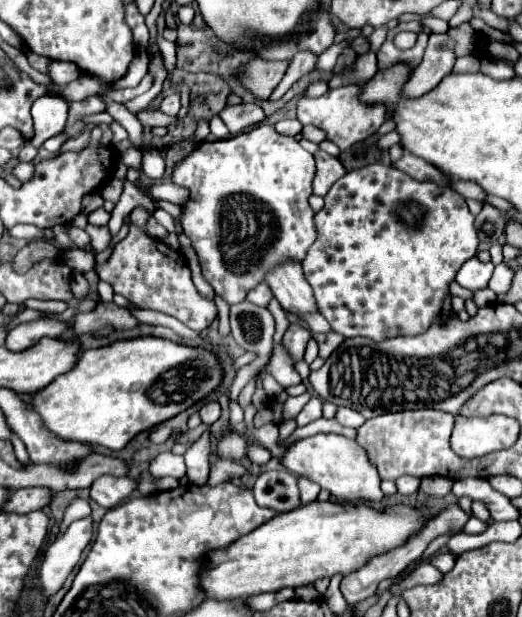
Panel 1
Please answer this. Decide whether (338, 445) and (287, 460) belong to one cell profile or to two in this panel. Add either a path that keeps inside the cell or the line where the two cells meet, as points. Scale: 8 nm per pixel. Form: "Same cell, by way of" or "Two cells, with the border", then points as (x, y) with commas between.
Same cell, by way of (313, 452)

